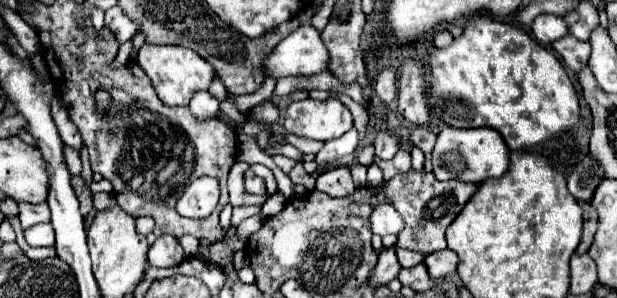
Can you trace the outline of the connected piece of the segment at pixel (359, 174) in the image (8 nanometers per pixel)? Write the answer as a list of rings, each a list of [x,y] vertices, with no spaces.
[[[355,164],[350,168],[353,182],[355,185],[358,185],[358,187],[365,186],[367,180],[367,170],[367,167],[360,164]]]

